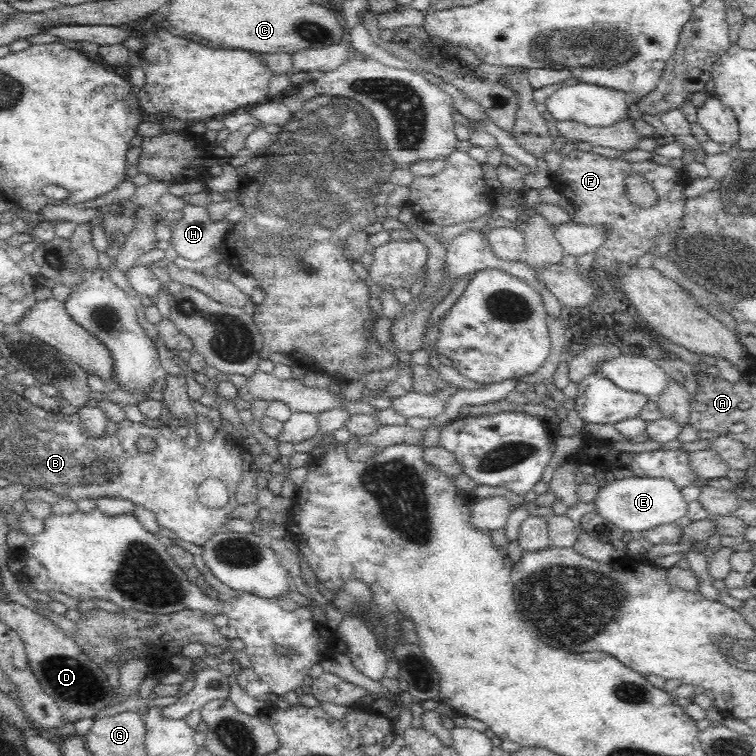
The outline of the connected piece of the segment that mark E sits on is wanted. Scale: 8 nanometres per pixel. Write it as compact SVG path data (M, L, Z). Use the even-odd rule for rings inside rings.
M663 476L637 477L621 480L615 479L599 490L594 500L596 512L606 520L616 524L622 531L633 531L641 534L643 531L651 530L662 524L674 524L683 519L689 512L690 503L684 500L681 488L674 484L673 480Z

